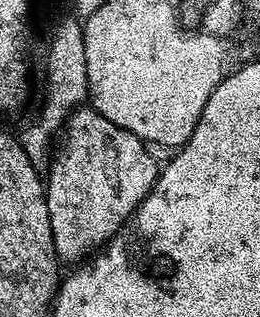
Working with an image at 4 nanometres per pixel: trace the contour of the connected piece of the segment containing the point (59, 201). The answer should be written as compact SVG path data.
M79 108L64 127L66 139L53 151L45 175L48 216L52 220L52 240L63 263L78 264L114 237L114 234L134 215L134 210L150 195L160 173L160 162L149 154L147 143L130 131L105 119L93 108Z

